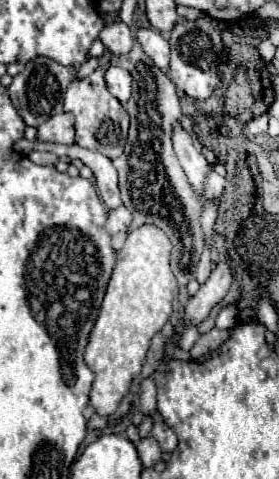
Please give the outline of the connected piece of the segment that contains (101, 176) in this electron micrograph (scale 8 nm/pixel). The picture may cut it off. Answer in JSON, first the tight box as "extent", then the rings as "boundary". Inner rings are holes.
{"extent":[35,142,121,209],"boundary":[[[36,142],[35,151],[53,151],[59,157],[67,155],[67,157],[77,157],[81,159],[93,173],[95,173],[95,181],[97,181],[97,189],[99,195],[103,199],[103,203],[109,209],[117,209],[121,205],[121,197],[119,197],[119,187],[117,187],[117,171],[113,167],[113,163],[101,155],[99,151],[91,151],[91,149],[83,149],[77,143],[73,145],[57,145],[57,143]]]}

